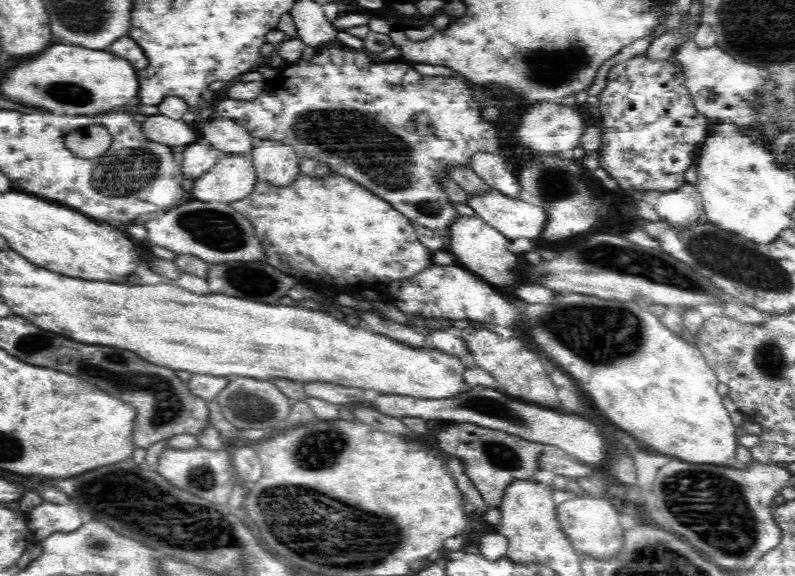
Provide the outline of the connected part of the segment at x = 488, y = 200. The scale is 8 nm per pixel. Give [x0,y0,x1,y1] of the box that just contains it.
[468,189,548,240]

